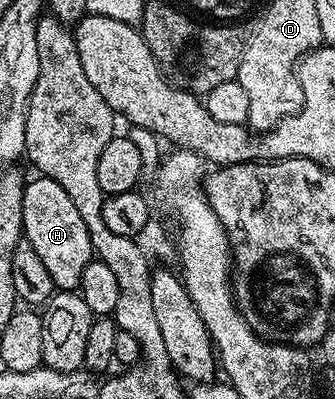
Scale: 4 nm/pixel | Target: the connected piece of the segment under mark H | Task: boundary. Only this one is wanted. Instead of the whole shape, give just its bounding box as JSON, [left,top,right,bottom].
[23,175,93,290]

